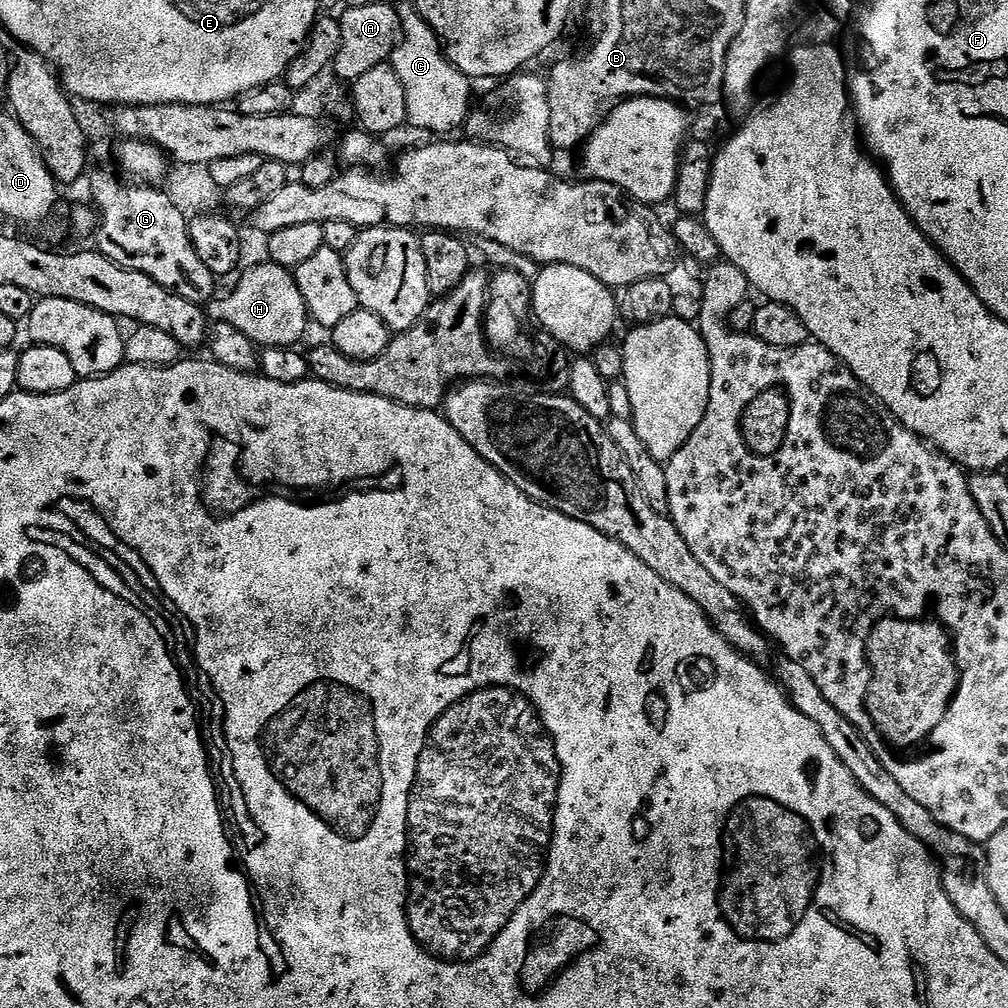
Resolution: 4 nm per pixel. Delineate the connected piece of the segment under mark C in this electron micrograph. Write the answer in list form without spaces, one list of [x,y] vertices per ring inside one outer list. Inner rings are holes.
[[[415,3],[399,5],[398,11],[402,39],[392,51],[390,63],[398,82],[402,82],[402,90],[406,92],[407,123],[424,132],[455,133],[452,131],[462,127],[468,116],[468,99],[472,96],[473,81],[448,60],[444,45],[424,21]]]

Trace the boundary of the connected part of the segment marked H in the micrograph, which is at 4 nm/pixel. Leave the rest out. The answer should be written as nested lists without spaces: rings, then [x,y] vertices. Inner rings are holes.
[[[263,262],[264,264],[258,264],[250,269],[248,269],[238,280],[234,290],[226,295],[224,298],[222,296],[215,297],[206,308],[206,314],[208,318],[213,322],[224,322],[228,323],[231,326],[234,326],[236,330],[240,330],[244,336],[246,336],[249,340],[251,340],[255,345],[265,348],[265,347],[293,347],[297,345],[300,341],[298,341],[304,334],[306,330],[306,326],[309,327],[310,317],[308,311],[305,306],[305,299],[302,298],[301,291],[298,290],[297,282],[295,280],[295,275],[284,267],[280,267],[277,264],[273,264],[271,262]]]

